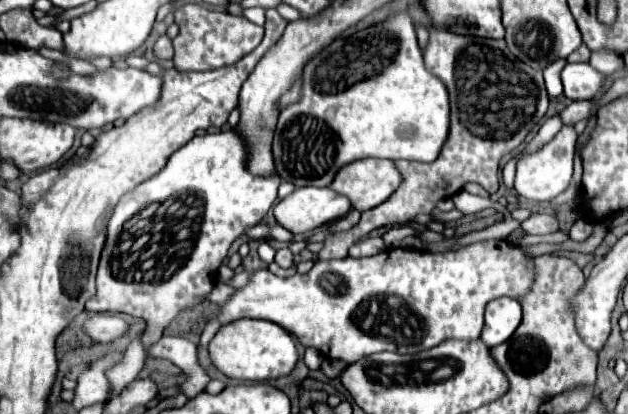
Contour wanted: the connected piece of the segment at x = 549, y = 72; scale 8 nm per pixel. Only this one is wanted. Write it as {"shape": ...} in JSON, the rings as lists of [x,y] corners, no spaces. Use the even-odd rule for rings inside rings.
{"shape":[[[558,59],[551,63],[551,65],[548,65],[543,72],[547,93],[552,98],[557,98],[563,94],[563,85],[560,74],[566,64],[566,59]]]}

